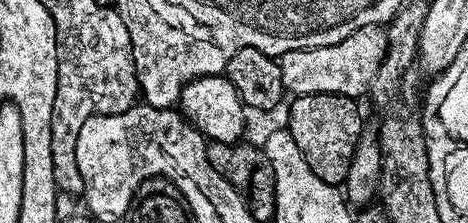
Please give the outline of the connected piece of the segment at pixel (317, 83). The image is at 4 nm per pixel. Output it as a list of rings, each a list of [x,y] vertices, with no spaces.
[[[364,25],[344,41],[327,47],[311,47],[309,51],[289,51],[280,56],[282,80],[291,96],[348,95],[359,97],[371,90],[378,66],[386,56],[386,32],[381,26]]]

